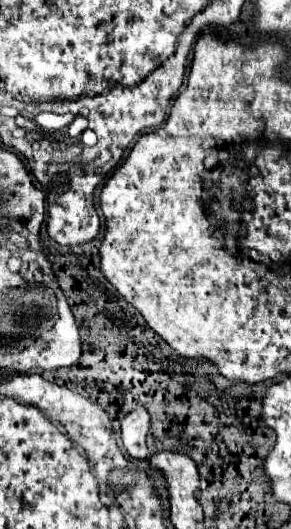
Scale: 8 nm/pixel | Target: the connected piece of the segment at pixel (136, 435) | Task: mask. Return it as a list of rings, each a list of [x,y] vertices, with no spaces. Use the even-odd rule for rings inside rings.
[[[137,406],[121,422],[123,448],[129,452],[131,458],[135,458],[135,460],[149,458],[149,450],[145,444],[147,432],[149,432],[149,414],[147,414],[147,410],[143,410],[143,406]]]

